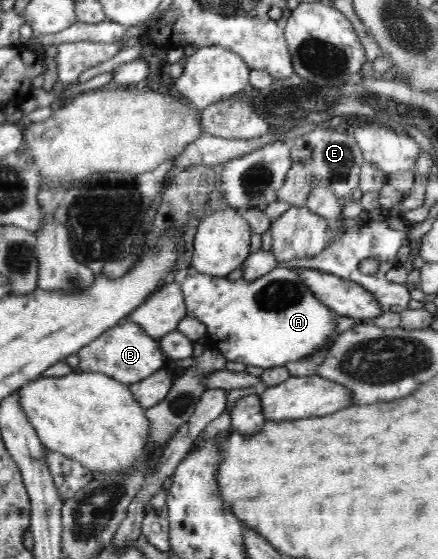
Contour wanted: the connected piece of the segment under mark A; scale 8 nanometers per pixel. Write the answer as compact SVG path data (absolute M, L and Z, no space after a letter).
M278 264L269 274L250 282L243 278L238 281L230 281L225 276L201 274L192 266L176 270L172 280L182 288L187 316L200 320L207 326L208 330L205 335L207 343L204 346L221 352L228 361L240 360L245 364L265 369L309 358L315 352L323 349L338 326L339 315L317 299L313 292L307 290L306 286L300 282L300 276L297 276L296 270L284 264Z

